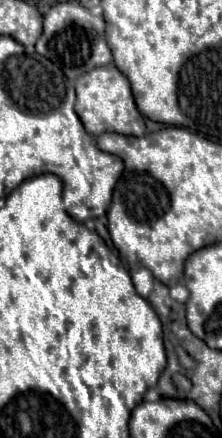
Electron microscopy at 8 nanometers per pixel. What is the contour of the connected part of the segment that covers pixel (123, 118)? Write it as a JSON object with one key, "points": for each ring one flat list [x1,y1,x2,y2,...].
{"points":[[114,65,94,67,92,71,84,73,76,81,74,111,76,111,84,129,90,135,100,135,104,131,114,131,114,133,120,133,120,135,142,137,146,133,144,117,138,113,138,109,134,105,130,83,128,83,128,79,124,79,124,75,120,75,120,71]]}

